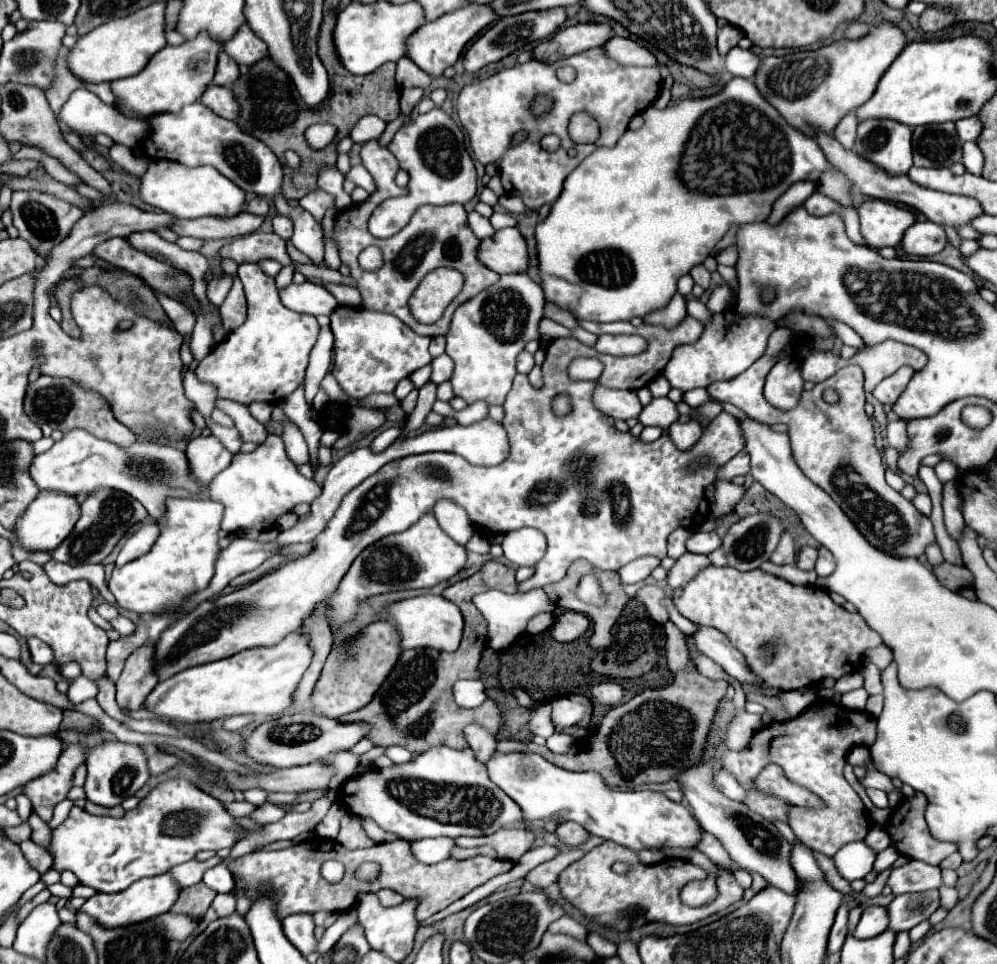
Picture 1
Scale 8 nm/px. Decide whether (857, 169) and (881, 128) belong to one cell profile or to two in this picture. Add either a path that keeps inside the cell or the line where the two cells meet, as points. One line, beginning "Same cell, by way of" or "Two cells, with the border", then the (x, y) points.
Two cells, with the border (852, 150), (856, 155), (865, 159), (865, 162), (873, 163), (873, 166), (879, 167), (885, 174), (891, 176), (907, 175)

